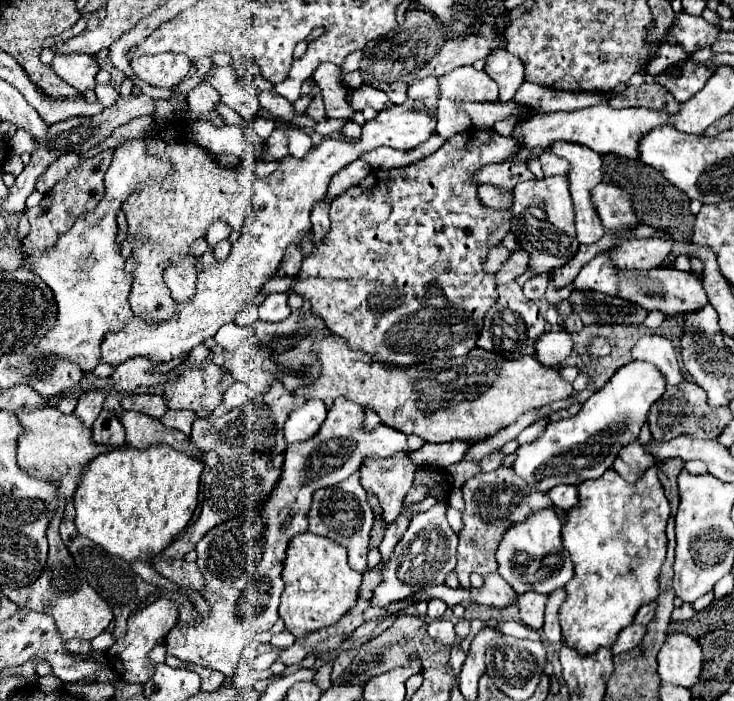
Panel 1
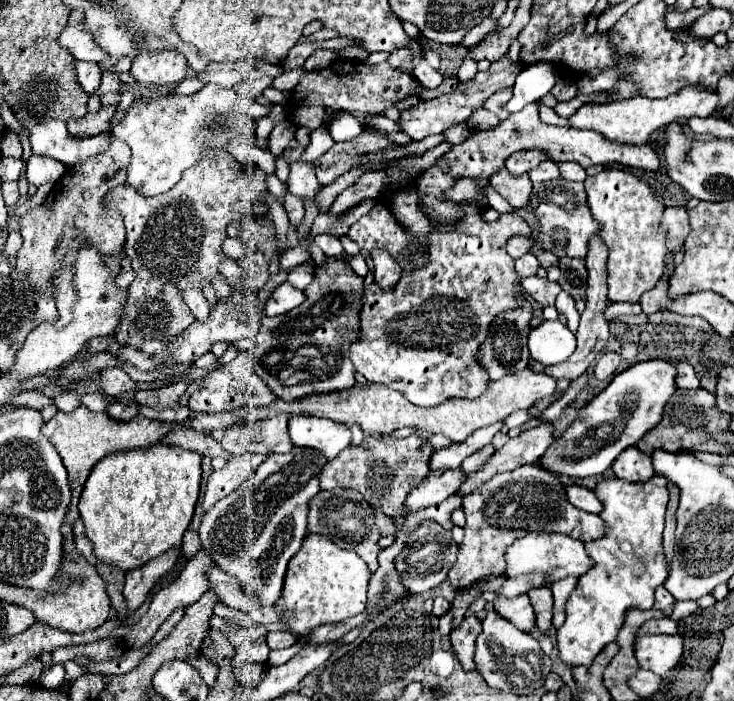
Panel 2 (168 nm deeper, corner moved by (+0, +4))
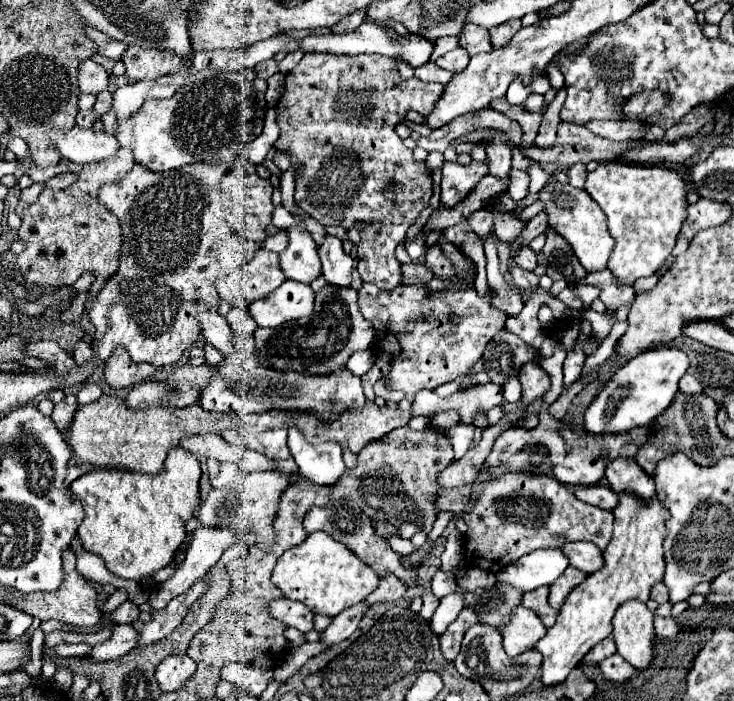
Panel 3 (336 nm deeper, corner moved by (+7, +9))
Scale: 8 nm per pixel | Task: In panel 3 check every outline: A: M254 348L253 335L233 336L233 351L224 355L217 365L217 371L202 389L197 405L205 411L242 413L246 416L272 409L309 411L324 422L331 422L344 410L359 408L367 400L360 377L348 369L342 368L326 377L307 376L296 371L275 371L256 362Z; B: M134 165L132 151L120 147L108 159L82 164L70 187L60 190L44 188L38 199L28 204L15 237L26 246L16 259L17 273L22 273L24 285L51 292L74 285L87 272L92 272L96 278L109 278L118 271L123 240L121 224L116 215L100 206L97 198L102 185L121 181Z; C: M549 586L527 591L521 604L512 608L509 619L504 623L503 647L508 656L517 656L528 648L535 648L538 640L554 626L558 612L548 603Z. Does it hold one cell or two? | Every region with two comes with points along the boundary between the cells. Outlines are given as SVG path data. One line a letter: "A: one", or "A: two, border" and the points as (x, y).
A: one
B: one
C: two, border (521, 605), (530, 609), (547, 628)

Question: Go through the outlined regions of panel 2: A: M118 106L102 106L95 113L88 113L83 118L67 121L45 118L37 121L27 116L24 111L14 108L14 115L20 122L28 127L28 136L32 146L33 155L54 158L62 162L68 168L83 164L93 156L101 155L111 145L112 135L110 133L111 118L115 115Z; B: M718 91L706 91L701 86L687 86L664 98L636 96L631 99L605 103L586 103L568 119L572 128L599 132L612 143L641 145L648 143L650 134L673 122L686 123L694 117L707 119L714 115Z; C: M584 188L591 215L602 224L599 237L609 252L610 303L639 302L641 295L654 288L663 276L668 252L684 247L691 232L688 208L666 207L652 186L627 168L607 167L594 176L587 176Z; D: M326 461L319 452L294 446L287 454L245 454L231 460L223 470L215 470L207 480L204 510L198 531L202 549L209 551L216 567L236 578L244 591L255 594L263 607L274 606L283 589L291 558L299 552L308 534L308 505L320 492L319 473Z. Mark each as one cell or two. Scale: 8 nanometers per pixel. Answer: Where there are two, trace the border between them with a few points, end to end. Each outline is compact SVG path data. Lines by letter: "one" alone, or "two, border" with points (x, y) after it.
A: two, border (66, 123), (67, 130), (77, 137), (86, 137), (103, 131), (109, 131)
B: one
C: two, border (666, 207), (663, 211), (661, 226), (667, 232), (666, 247), (669, 250)
D: two, border (266, 455), (257, 469), (247, 479), (205, 511)

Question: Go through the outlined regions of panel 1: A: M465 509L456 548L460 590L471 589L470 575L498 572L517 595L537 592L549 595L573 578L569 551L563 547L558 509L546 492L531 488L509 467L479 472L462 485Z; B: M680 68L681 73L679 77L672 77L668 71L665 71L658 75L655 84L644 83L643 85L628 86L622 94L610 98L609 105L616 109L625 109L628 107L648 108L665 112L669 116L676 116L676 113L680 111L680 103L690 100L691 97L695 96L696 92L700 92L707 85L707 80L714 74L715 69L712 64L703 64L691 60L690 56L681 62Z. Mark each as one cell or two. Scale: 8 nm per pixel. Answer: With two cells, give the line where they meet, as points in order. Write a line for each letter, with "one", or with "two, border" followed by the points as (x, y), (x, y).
A: two, border (552, 505), (531, 512), (522, 520), (514, 522), (501, 535), (495, 549), (496, 571)
B: two, border (656, 83), (660, 83), (680, 102)

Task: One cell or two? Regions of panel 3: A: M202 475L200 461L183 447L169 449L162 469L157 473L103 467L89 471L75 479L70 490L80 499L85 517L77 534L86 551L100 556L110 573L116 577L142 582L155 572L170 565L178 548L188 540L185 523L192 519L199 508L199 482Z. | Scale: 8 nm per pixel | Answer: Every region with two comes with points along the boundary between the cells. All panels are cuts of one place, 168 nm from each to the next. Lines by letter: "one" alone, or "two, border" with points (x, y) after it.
A: one

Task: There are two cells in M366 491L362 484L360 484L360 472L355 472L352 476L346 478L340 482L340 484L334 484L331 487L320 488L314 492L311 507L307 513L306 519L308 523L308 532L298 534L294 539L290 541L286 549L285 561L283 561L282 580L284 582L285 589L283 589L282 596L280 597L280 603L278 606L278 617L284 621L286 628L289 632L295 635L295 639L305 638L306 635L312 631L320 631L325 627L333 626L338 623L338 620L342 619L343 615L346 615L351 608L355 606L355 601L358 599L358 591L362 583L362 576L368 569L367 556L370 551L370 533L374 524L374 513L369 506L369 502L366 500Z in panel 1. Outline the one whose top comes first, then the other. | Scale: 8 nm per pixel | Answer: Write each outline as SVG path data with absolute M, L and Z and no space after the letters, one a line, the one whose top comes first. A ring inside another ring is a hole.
M355 472L352 476L346 478L340 482L340 484L334 484L331 487L320 488L314 492L311 507L307 513L306 519L308 523L308 531L318 536L325 536L331 540L334 540L336 544L340 544L346 548L348 555L348 564L351 568L354 568L356 572L364 573L368 569L367 556L370 551L370 533L374 524L374 513L369 506L369 502L366 500L366 491L362 484L360 484L360 472Z
M310 531L290 541L283 561L283 589L278 617L284 621L295 639L305 638L312 631L333 626L355 606L363 573L348 564L346 548L325 536Z

